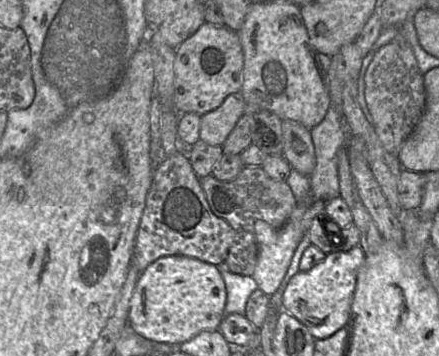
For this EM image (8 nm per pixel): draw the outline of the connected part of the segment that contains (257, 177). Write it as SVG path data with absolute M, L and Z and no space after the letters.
M244 167L231 181L221 181L209 175L200 178L200 183L212 212L224 219L234 230L234 240L225 264L234 274L252 276L258 258L255 222L263 220L275 228L286 224L297 204L290 186L287 182L270 178L262 167Z

